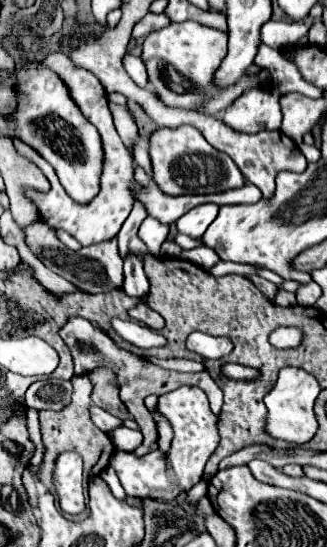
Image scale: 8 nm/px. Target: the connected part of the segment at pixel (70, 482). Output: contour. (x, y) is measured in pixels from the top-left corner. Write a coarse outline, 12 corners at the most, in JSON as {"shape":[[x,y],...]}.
{"shape":[[55,459],[53,483],[63,513],[85,510],[83,459]]}

